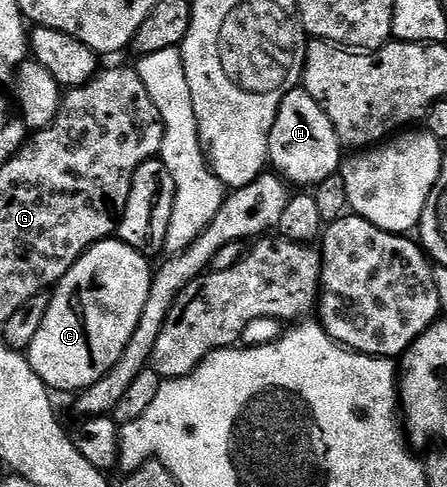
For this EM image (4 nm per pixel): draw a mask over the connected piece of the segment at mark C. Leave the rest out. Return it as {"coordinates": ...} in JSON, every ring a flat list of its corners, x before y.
{"coordinates":[[117,238,101,240,94,244,74,263,72,270,64,274,64,278,53,289,50,296,48,314,40,326,40,334,32,341,28,350,28,359,32,370,46,387,58,392,81,393,84,388,91,388,124,354,132,334,136,334,136,322,140,322,140,314,144,310,144,302,148,302,148,290,152,279,152,264,132,246,123,244]]}

